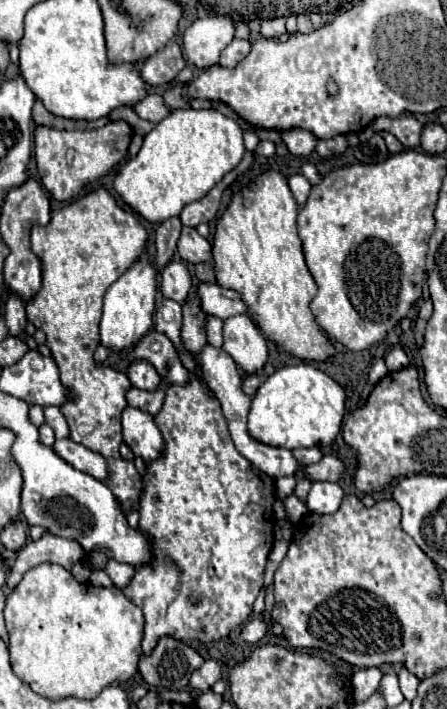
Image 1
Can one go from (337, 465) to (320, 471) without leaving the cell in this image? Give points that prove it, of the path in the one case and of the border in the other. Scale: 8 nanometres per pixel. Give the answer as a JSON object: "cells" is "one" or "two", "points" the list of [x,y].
{"cells":"one","points":[[325,465]]}

